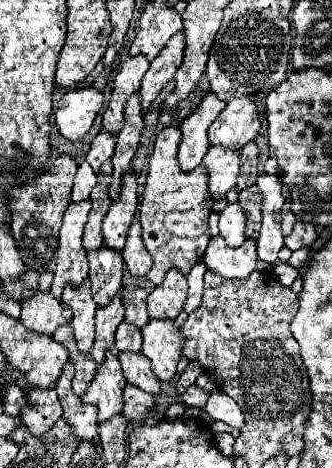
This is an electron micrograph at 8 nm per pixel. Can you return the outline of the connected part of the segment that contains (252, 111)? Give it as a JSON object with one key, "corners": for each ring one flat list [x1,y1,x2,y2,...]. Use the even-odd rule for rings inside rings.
{"corners":[[252,97,230,99,218,119,210,125,208,137,212,145,240,149,250,143,260,131,258,109]]}

